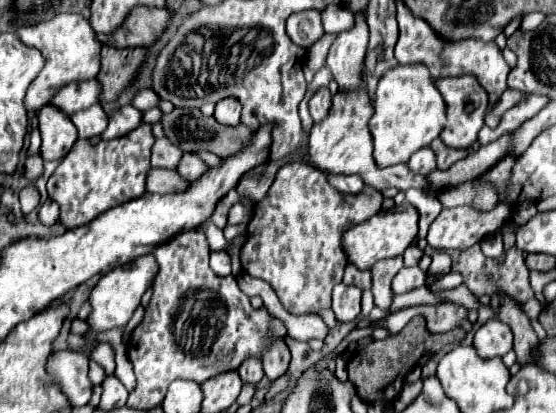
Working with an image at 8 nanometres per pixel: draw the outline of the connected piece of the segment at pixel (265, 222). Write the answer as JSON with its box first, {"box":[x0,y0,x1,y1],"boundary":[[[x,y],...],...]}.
{"box":[241,162,383,314],"boundary":[[[305,162],[283,164],[267,196],[253,208],[251,222],[247,224],[247,242],[241,248],[243,270],[255,278],[267,280],[277,292],[285,310],[291,314],[311,314],[319,308],[331,308],[331,290],[341,282],[343,268],[347,266],[347,258],[341,248],[341,234],[377,214],[381,210],[381,204],[383,194],[375,188],[365,186],[359,194],[343,194],[327,182],[323,172],[307,168]]]}

